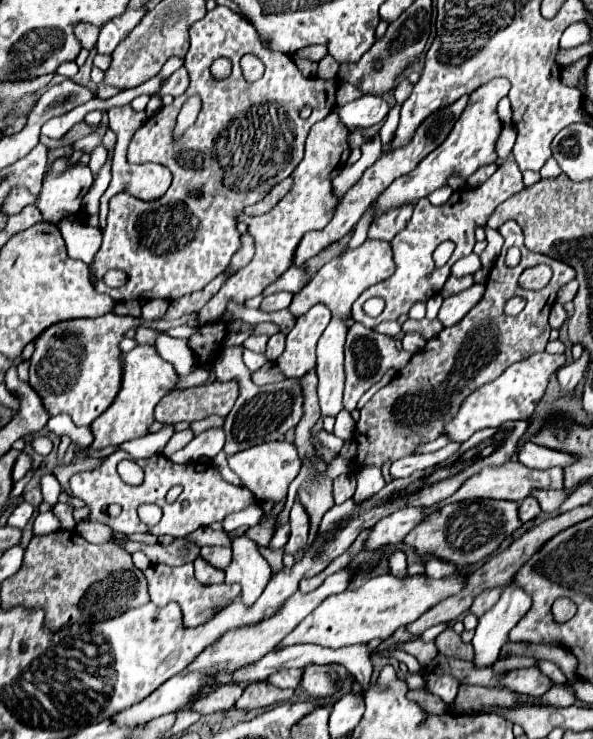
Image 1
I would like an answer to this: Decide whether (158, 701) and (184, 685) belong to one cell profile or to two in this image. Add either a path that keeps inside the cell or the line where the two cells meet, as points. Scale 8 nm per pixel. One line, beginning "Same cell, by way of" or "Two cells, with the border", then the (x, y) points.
Same cell, by way of (171, 692)

